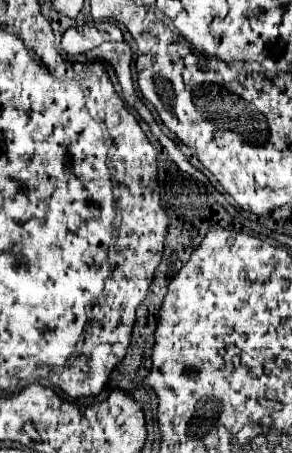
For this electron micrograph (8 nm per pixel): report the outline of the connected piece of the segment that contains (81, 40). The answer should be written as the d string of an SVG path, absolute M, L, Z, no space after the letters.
M94 23L90 25L82 25L82 27L70 27L64 37L62 37L62 49L66 55L82 55L88 49L94 49L98 45L102 45L104 41L114 39L120 41L122 39L122 31L114 25L114 23Z

